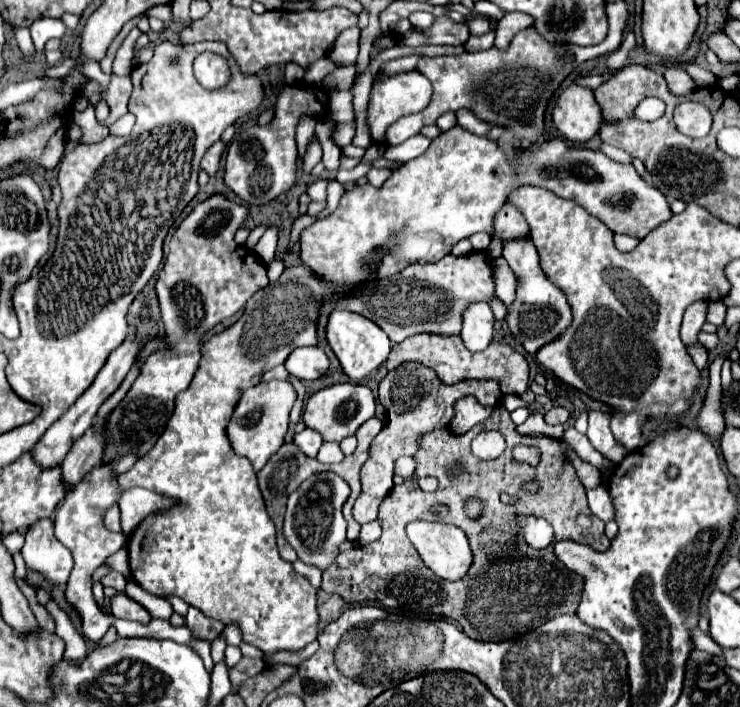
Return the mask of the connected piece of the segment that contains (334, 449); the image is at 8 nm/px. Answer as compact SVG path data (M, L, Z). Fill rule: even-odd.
M324 442L318 452L320 462L340 462L342 458L344 458L344 454L342 454L342 448L338 442Z

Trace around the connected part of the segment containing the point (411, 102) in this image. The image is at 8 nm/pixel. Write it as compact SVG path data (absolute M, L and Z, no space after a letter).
M416 70L410 72L402 72L398 76L386 78L382 84L376 84L370 96L370 106L368 106L368 124L370 124L370 132L376 144L384 142L384 132L386 128L396 122L398 118L410 114L410 112L420 112L428 106L432 96L432 86L428 82L428 78L424 78L422 74L418 74Z

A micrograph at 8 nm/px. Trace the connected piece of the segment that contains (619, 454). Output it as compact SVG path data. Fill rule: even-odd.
M590 412L588 414L586 436L594 444L594 448L602 456L606 456L612 464L620 464L628 456L628 450L614 440L614 436L610 432L610 414L606 414L606 412Z

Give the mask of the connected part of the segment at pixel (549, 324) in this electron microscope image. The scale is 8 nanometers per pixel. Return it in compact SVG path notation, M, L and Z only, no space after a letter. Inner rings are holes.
M508 240L502 256L508 260L516 276L516 298L508 308L504 320L512 336L524 346L524 350L528 354L536 354L542 346L554 342L570 328L572 324L570 304L566 300L566 294L558 286L554 286L548 280L548 276L542 272L538 252L530 240Z

